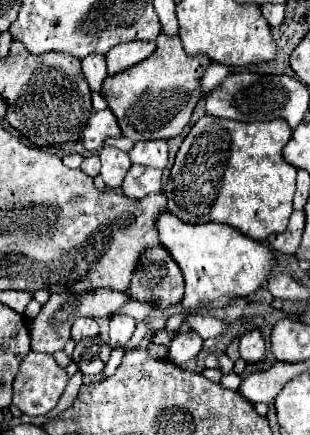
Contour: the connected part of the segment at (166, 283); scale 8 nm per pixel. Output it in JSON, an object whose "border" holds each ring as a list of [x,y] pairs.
{"border":[[[146,248],[138,258],[126,292],[132,300],[148,302],[154,308],[168,308],[182,300],[184,276],[164,248]]]}

